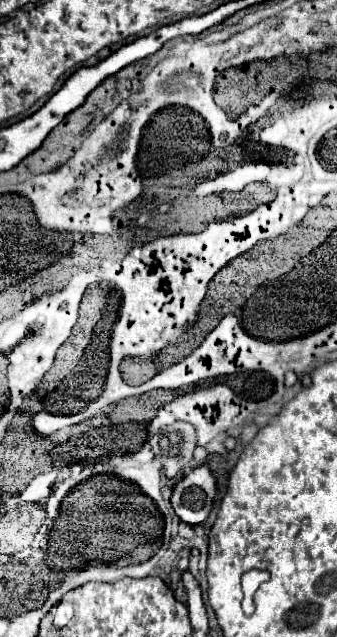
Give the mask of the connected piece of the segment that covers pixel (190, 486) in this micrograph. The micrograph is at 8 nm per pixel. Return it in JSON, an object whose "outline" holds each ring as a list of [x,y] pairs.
{"outline":[[[205,463],[195,467],[173,487],[171,507],[181,521],[189,525],[199,525],[209,517],[215,495],[217,479],[211,467]]]}

